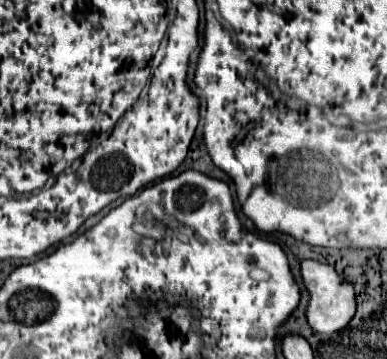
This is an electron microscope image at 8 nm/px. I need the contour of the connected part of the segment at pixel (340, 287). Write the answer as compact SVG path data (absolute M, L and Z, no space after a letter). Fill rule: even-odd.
M301 261L301 279L309 293L309 303L305 309L307 323L317 333L335 333L341 331L349 319L355 315L355 291L341 275L335 273L331 265L317 263L317 261Z

